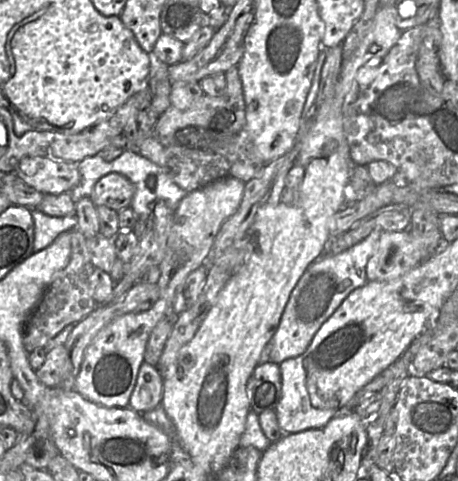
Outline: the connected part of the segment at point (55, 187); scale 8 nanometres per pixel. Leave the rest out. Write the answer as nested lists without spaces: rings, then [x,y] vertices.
[[[41,156],[21,159],[13,174],[44,194],[65,193],[81,180],[76,162]]]

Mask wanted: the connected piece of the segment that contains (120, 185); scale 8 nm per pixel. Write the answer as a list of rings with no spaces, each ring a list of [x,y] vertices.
[[[111,172],[100,178],[89,197],[96,206],[105,205],[120,210],[130,205],[135,186],[124,175]]]

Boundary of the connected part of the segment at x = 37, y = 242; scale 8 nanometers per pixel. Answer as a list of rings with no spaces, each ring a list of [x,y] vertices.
[[[35,207],[32,208],[32,217],[34,221],[33,252],[50,245],[61,232],[76,228],[74,216],[51,216]]]

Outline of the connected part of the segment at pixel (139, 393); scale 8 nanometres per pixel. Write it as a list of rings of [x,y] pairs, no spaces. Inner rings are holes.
[[[143,362],[128,407],[143,414],[161,404],[162,394],[163,378],[157,367]]]

